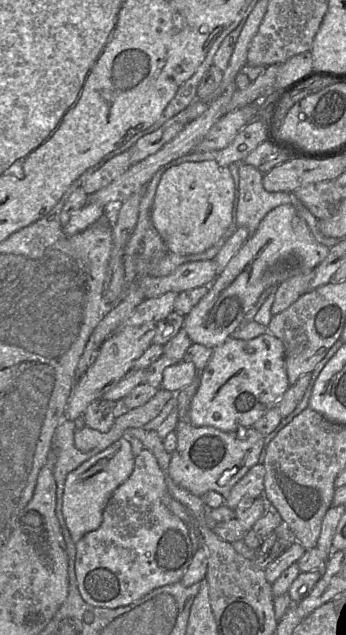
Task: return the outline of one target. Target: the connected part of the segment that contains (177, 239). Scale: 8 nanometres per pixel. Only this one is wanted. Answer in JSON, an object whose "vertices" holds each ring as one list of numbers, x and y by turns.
{"vertices":[[216,161,171,164,158,183,151,221,171,253,199,254,229,238,234,196,228,167,221,167]]}

